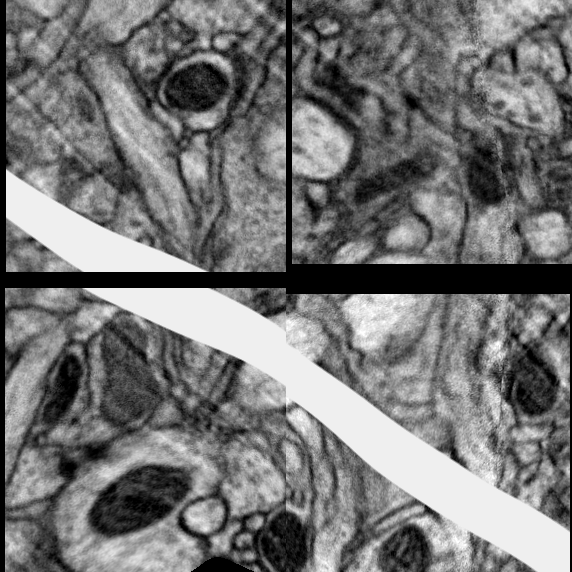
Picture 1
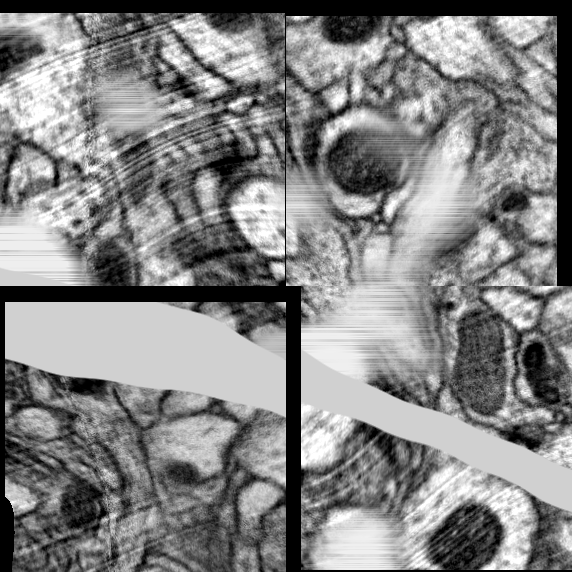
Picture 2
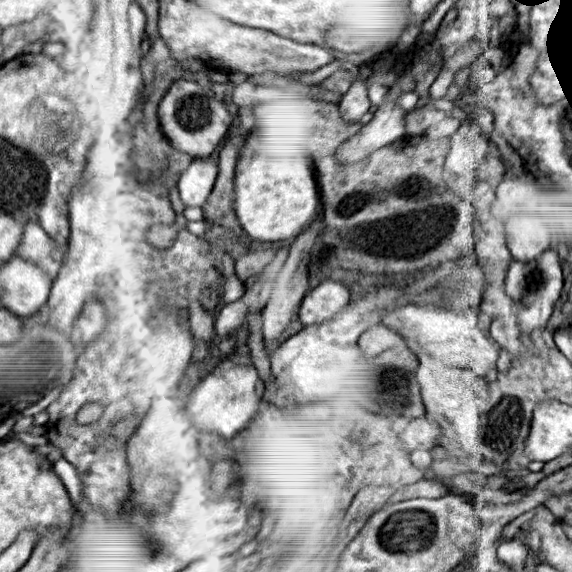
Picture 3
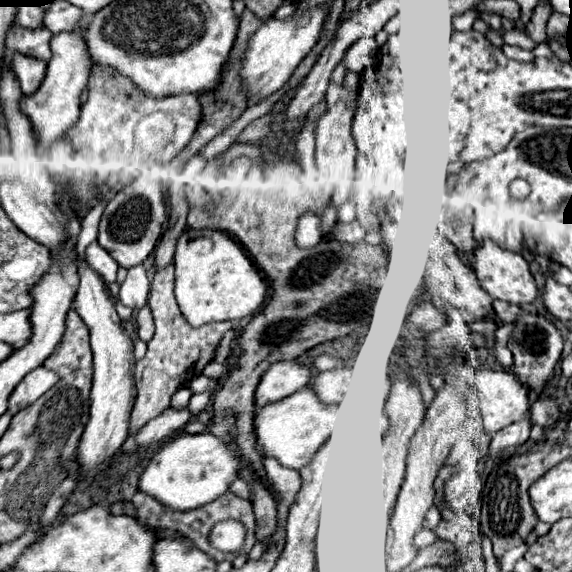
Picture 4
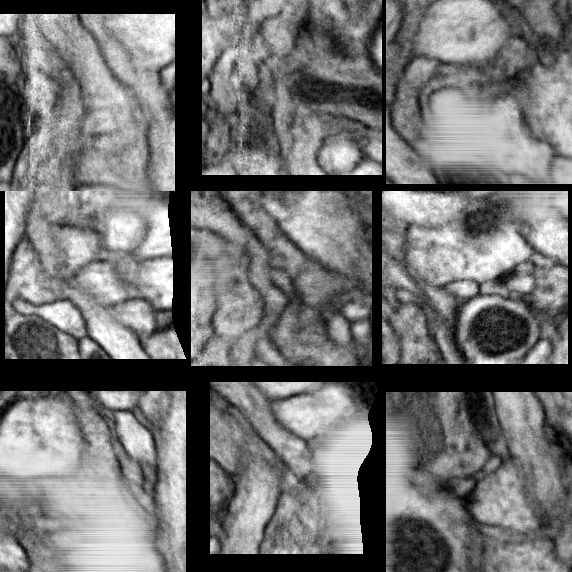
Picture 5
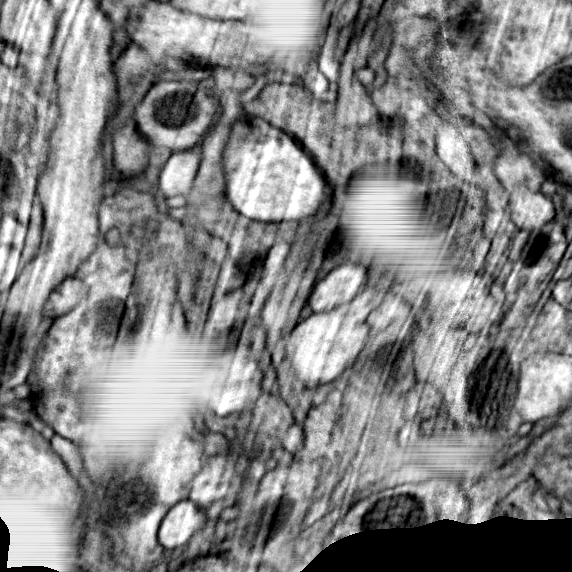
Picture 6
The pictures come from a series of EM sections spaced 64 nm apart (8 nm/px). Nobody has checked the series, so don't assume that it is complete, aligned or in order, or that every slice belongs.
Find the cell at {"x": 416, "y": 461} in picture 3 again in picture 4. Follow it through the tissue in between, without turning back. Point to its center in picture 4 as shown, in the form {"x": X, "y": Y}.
{"x": 432, "y": 519}

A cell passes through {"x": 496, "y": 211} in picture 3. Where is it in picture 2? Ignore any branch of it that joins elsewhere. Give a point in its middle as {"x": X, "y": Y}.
{"x": 27, "y": 164}

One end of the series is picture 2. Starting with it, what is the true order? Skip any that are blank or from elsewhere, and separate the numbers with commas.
2, 1, 5, 4, 6, 3

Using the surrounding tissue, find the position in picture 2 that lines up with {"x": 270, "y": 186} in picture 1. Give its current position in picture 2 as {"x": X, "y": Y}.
{"x": 305, "y": 265}

